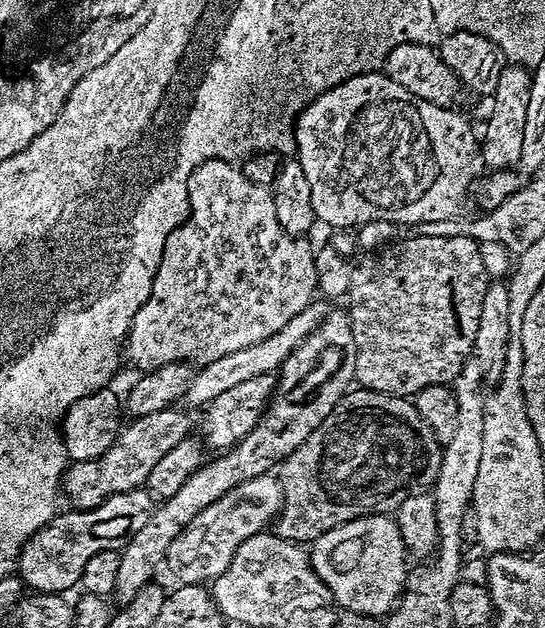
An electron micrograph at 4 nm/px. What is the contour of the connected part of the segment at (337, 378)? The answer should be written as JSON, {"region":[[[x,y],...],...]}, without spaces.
{"region":[[[343,309],[333,314],[332,311],[325,313],[308,339],[279,366],[274,393],[256,425],[231,448],[217,453],[220,455],[213,462],[212,459],[205,461],[196,469],[174,496],[163,499],[153,509],[146,524],[142,524],[142,528],[138,528],[125,544],[120,551],[118,578],[114,580],[115,605],[122,607],[130,603],[144,585],[157,577],[156,569],[167,559],[170,544],[190,524],[190,520],[194,520],[196,513],[230,488],[257,478],[259,474],[269,473],[284,461],[287,454],[294,452],[294,448],[298,448],[298,444],[302,444],[302,440],[306,440],[306,436],[310,436],[310,432],[314,432],[314,428],[332,411],[334,404],[338,404],[355,376],[354,336],[350,332],[347,313]]]}

